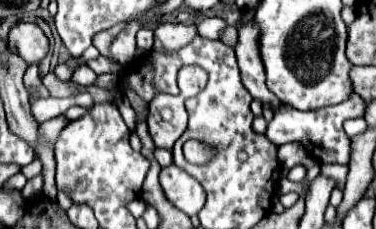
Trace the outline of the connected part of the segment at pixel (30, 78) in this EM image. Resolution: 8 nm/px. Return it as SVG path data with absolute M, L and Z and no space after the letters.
M32 63L32 65L28 67L28 71L26 71L26 75L24 75L24 85L26 85L28 91L38 91L42 97L48 97L48 95L50 95L48 89L42 85L42 81L40 81L40 77L38 77L38 65L36 65L36 63Z

